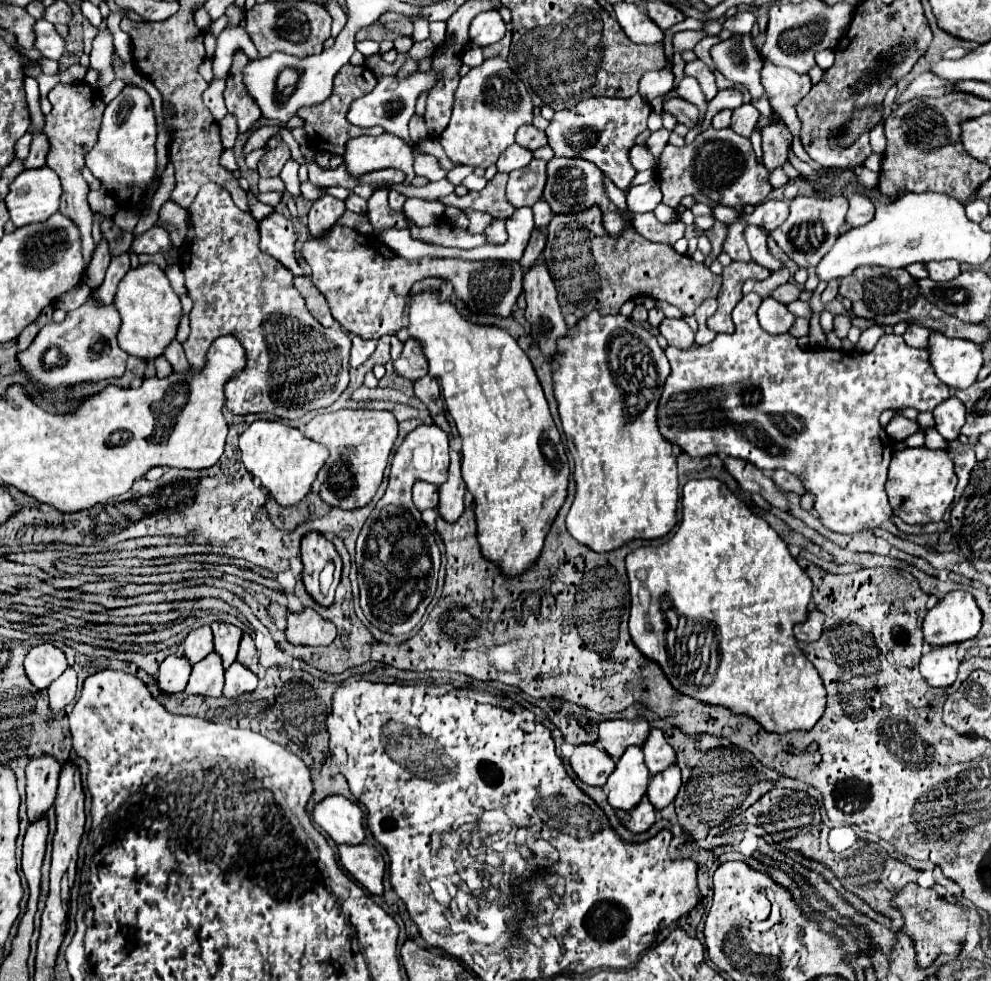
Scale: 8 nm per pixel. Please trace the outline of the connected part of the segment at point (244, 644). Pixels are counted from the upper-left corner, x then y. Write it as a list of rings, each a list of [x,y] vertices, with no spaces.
[[[248,633],[242,635],[242,641],[240,641],[240,651],[238,651],[238,661],[244,663],[248,669],[252,669],[254,673],[258,673],[258,651],[256,651],[256,645],[252,641],[252,637]]]

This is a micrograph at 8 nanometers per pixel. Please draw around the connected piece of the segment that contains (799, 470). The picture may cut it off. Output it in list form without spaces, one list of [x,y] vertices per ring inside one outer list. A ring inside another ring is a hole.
[[[748,293],[742,297],[742,301],[734,307],[732,311],[732,319],[734,319],[734,333],[720,333],[716,335],[716,339],[708,345],[702,347],[690,347],[688,351],[676,349],[676,347],[666,347],[666,357],[672,365],[672,373],[668,375],[666,383],[664,383],[664,393],[660,397],[660,405],[658,405],[658,425],[660,425],[660,433],[670,441],[682,447],[682,451],[686,451],[692,457],[706,457],[706,455],[716,455],[716,453],[724,453],[730,457],[738,457],[744,461],[754,463],[756,467],[764,469],[764,471],[774,471],[774,469],[786,469],[790,473],[794,473],[802,483],[806,493],[810,493],[814,497],[814,511],[818,513],[820,521],[836,531],[836,533],[860,533],[860,531],[868,531],[868,529],[876,529],[882,523],[886,523],[892,517],[892,507],[888,505],[888,497],[884,493],[884,481],[882,479],[888,471],[888,463],[892,459],[894,447],[890,437],[886,437],[884,433],[884,441],[882,441],[882,425],[878,423],[878,417],[884,409],[902,409],[902,407],[914,407],[918,411],[932,411],[940,401],[950,397],[950,387],[944,387],[944,383],[940,383],[940,379],[936,379],[936,373],[932,371],[930,363],[928,363],[928,351],[920,351],[914,347],[908,347],[906,341],[900,335],[894,333],[884,333],[880,337],[880,341],[876,343],[876,347],[868,353],[858,353],[858,351],[842,351],[842,349],[802,349],[798,345],[798,339],[792,337],[790,333],[784,335],[770,335],[766,333],[758,319],[756,319],[756,311],[760,307],[760,297],[756,293]]]

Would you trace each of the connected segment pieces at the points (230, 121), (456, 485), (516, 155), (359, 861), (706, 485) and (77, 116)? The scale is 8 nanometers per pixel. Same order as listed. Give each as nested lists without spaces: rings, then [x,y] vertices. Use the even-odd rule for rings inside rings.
[[[226,115],[220,123],[220,137],[222,137],[222,143],[226,149],[230,149],[234,145],[234,139],[238,135],[238,127],[236,127],[236,117],[234,115]]]
[[[450,451],[450,477],[444,485],[438,487],[438,493],[440,493],[438,503],[440,515],[444,515],[444,519],[450,523],[456,521],[464,511],[464,493],[466,493],[466,485],[460,475],[460,453],[456,451]]]
[[[512,143],[512,145],[500,155],[496,167],[498,167],[500,173],[510,173],[510,171],[514,171],[514,169],[526,167],[526,165],[530,163],[530,159],[532,159],[532,151],[520,147],[518,143]]]
[[[358,843],[358,845],[338,845],[338,857],[342,867],[368,891],[374,895],[382,895],[384,885],[382,885],[382,877],[384,877],[384,859],[382,855],[366,845],[366,843]]]
[[[694,479],[688,481],[684,485],[684,493],[682,493],[682,521],[678,525],[678,531],[674,533],[672,539],[668,539],[666,543],[658,545],[658,547],[650,547],[644,545],[632,553],[628,553],[626,557],[626,571],[628,571],[628,581],[630,581],[630,597],[632,597],[632,607],[630,607],[630,637],[634,641],[634,645],[652,661],[656,661],[658,665],[662,665],[666,677],[670,679],[670,683],[674,685],[676,691],[690,695],[698,701],[704,703],[714,703],[714,705],[724,705],[728,709],[732,709],[734,713],[744,713],[752,719],[756,719],[766,731],[774,731],[774,733],[786,733],[792,729],[812,729],[816,725],[816,721],[822,717],[824,709],[826,709],[826,691],[822,685],[822,679],[818,675],[818,671],[814,669],[814,665],[804,657],[804,653],[800,651],[800,647],[796,645],[796,639],[792,635],[792,625],[800,623],[806,619],[808,615],[808,601],[810,601],[810,591],[812,591],[812,579],[806,575],[806,571],[796,563],[796,559],[790,555],[786,543],[780,539],[780,535],[758,515],[754,515],[746,503],[742,503],[722,481],[718,479]],[[668,613],[676,613],[678,617],[686,617],[686,619],[702,619],[708,621],[712,627],[716,627],[716,631],[720,631],[720,663],[714,675],[714,681],[710,685],[696,685],[692,681],[692,673],[690,671],[676,671],[674,663],[668,655],[666,649],[666,633],[668,633]]]
[[[86,83],[56,85],[54,89],[50,89],[48,99],[52,103],[52,113],[46,115],[46,125],[44,125],[44,133],[50,139],[50,153],[48,153],[46,165],[50,169],[54,169],[62,181],[64,193],[60,199],[62,201],[60,213],[64,213],[64,217],[68,217],[76,223],[76,227],[80,231],[84,265],[88,267],[95,249],[94,239],[90,235],[94,213],[86,201],[88,183],[82,179],[80,169],[84,167],[84,157],[88,155],[88,151],[96,145],[96,135],[100,131],[104,103],[100,101],[100,91],[88,87]]]

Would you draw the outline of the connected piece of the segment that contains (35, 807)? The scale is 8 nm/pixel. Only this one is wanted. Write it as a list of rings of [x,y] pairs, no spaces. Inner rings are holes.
[[[42,755],[30,759],[26,765],[26,805],[28,805],[28,819],[38,819],[46,815],[52,807],[58,787],[58,773],[60,763],[52,755]]]

